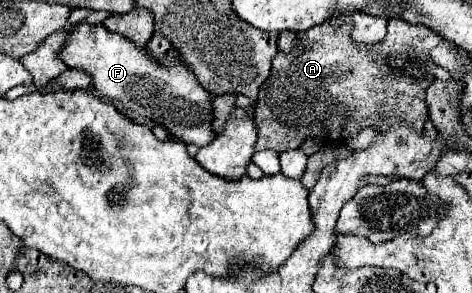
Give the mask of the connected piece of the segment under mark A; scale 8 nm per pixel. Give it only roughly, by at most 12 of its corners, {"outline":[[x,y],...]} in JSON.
{"outline":[[389,19],[380,45],[350,23],[274,55],[254,111],[256,151],[408,121],[444,39]]}

